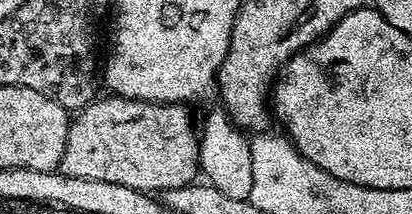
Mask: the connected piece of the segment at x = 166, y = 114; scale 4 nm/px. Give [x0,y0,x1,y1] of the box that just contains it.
[59,97,200,192]

